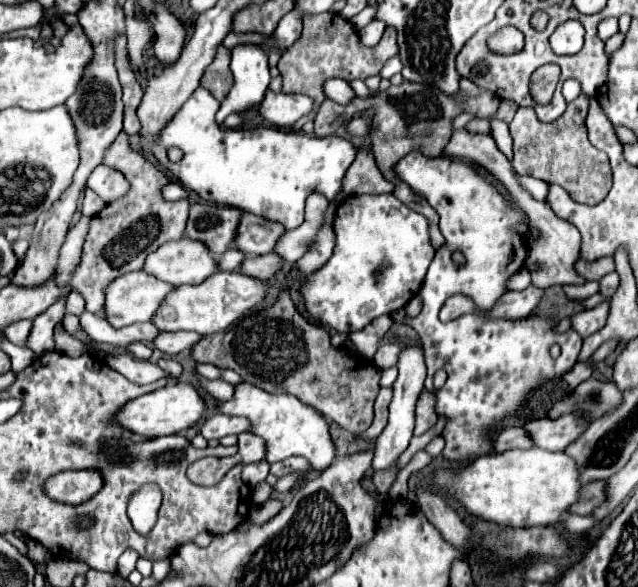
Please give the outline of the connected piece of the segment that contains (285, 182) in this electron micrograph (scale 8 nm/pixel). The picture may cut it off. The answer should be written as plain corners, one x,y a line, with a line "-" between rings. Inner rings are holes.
202,86
190,96
190,100
176,112
176,116
166,124
166,128
160,134
160,142
154,144
154,156
156,160
172,172
172,176
186,188
196,192
204,202
216,202
240,208
242,212
250,212
256,216
264,216
268,220
280,222
286,226
286,230
294,230
304,222
306,210
306,198
312,192
322,192
328,202
340,204
346,200
346,192
342,190
342,180
350,164
354,162
358,148
340,136
306,136
302,132
294,130
280,130
274,126
256,126
252,130
230,130
216,124
216,113
220,103
-
170,146
176,146
184,152
184,158
174,164
168,160
166,150

